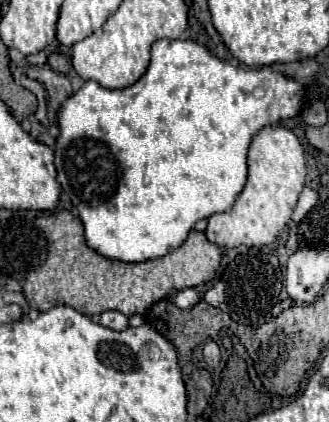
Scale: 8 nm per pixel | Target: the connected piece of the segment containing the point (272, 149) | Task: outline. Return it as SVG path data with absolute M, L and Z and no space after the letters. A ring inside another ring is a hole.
M281 125L263 127L249 145L247 153L249 177L239 193L233 209L215 213L207 219L207 239L219 247L263 247L271 245L285 223L291 219L297 197L305 185L307 165L305 151L297 135Z

